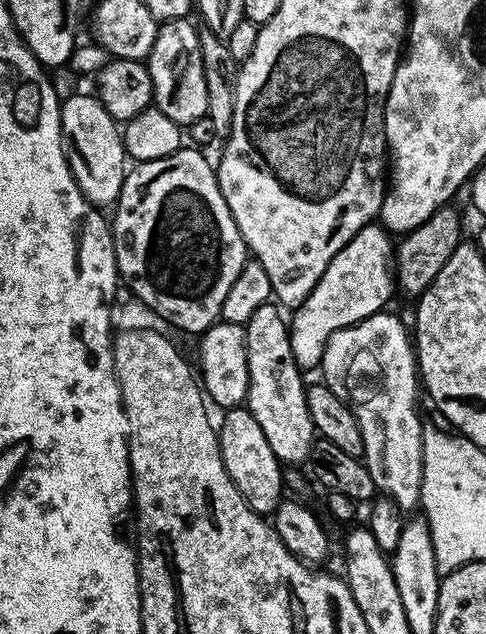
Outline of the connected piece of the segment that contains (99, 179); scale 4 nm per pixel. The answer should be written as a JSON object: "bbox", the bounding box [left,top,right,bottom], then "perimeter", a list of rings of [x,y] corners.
{"bbox":[60,94,126,209],"perimeter":[[[95,94],[73,95],[60,104],[60,132],[64,142],[64,156],[78,189],[97,209],[111,208],[120,196],[126,174],[124,137],[117,120],[106,113]]]}

